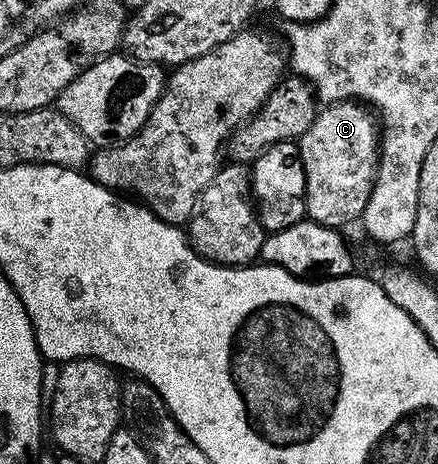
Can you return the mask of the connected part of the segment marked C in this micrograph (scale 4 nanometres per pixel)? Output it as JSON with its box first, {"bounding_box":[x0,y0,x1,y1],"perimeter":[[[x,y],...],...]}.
{"bounding_box":[297,100,379,229],"perimeter":[[[338,100],[335,104],[320,107],[305,134],[297,138],[301,162],[305,166],[305,212],[321,226],[342,229],[362,217],[375,185],[375,172],[379,169],[379,137],[376,117],[370,107],[353,100]]]}

